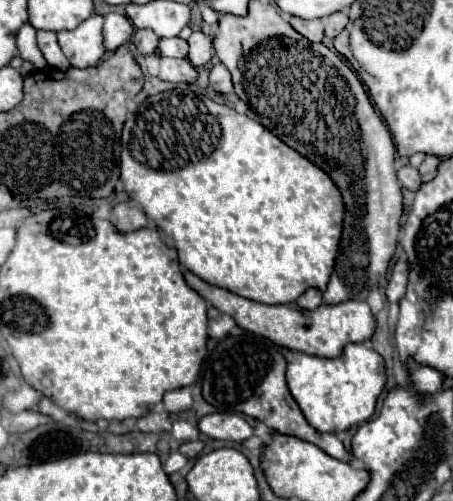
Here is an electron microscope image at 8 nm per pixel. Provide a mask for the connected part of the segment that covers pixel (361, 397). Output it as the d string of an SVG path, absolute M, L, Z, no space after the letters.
M361 342L347 344L343 348L343 354L337 358L319 358L319 356L309 356L305 352L293 352L293 360L287 364L287 386L291 396L299 404L303 416L315 430L341 432L349 430L355 424L363 424L367 422L367 418L373 416L377 398L385 386L385 364L383 358L373 348L367 348Z

